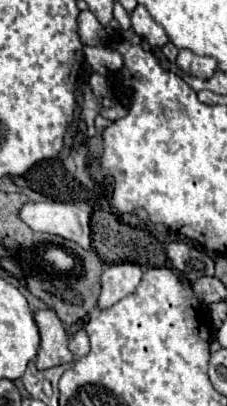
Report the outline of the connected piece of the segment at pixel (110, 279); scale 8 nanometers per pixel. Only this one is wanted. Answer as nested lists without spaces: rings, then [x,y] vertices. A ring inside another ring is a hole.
[[[122,262],[122,264],[110,264],[106,266],[100,282],[102,292],[98,298],[98,308],[110,308],[124,296],[132,294],[136,286],[142,280],[142,266],[134,262]]]

